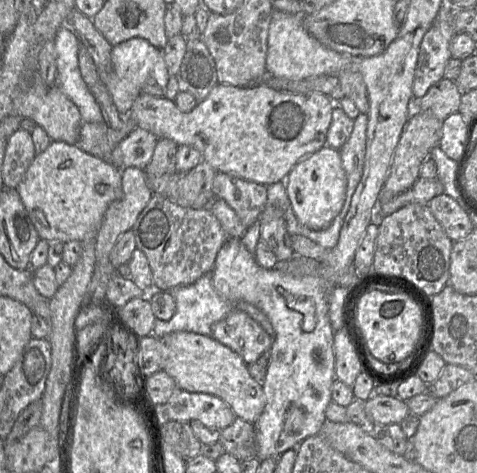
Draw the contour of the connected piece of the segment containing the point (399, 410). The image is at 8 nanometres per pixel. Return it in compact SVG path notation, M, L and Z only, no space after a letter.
M376 394L365 401L365 410L372 424L400 424L410 414L405 401Z

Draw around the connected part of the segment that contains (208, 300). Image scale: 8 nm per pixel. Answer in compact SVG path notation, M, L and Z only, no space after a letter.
M211 272L204 274L194 283L180 286L169 291L174 297L176 310L172 318L168 321L155 319L153 335L162 338L165 335L176 331L194 332L201 335L210 336L211 327L216 322L227 317L232 311L240 310L247 313L269 334L274 341L276 333L268 317L257 307L244 301L230 302L222 298L214 289Z

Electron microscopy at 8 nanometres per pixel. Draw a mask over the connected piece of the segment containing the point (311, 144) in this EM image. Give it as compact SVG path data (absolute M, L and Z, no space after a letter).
M218 83L208 94L208 96L189 113L180 111L174 101L166 97L155 97L146 93L141 93L133 102L127 117L131 118L136 126L153 133L158 139L170 139L181 145L189 145L197 149L203 160L209 163L217 172L226 173L232 176L242 178L247 181L256 182L263 185L276 183L283 178L287 178L291 169L303 158L317 152L326 145L327 132L332 121L332 112L335 103L323 93L310 92L310 93L291 93L286 91L279 91L265 84L253 84L246 87L236 87L229 84Z

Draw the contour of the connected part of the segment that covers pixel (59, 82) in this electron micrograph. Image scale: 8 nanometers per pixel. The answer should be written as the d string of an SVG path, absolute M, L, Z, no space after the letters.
M61 26L54 43L57 59L56 85L77 106L83 123L103 122L101 109L81 76L78 38L67 27Z

